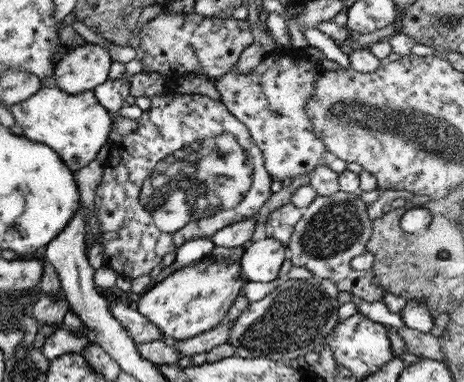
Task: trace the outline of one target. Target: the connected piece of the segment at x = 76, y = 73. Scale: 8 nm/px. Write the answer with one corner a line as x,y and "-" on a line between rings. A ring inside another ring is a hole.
85,43
66,51
57,62
52,83
66,94
82,94
94,90
109,79
113,60
101,45

